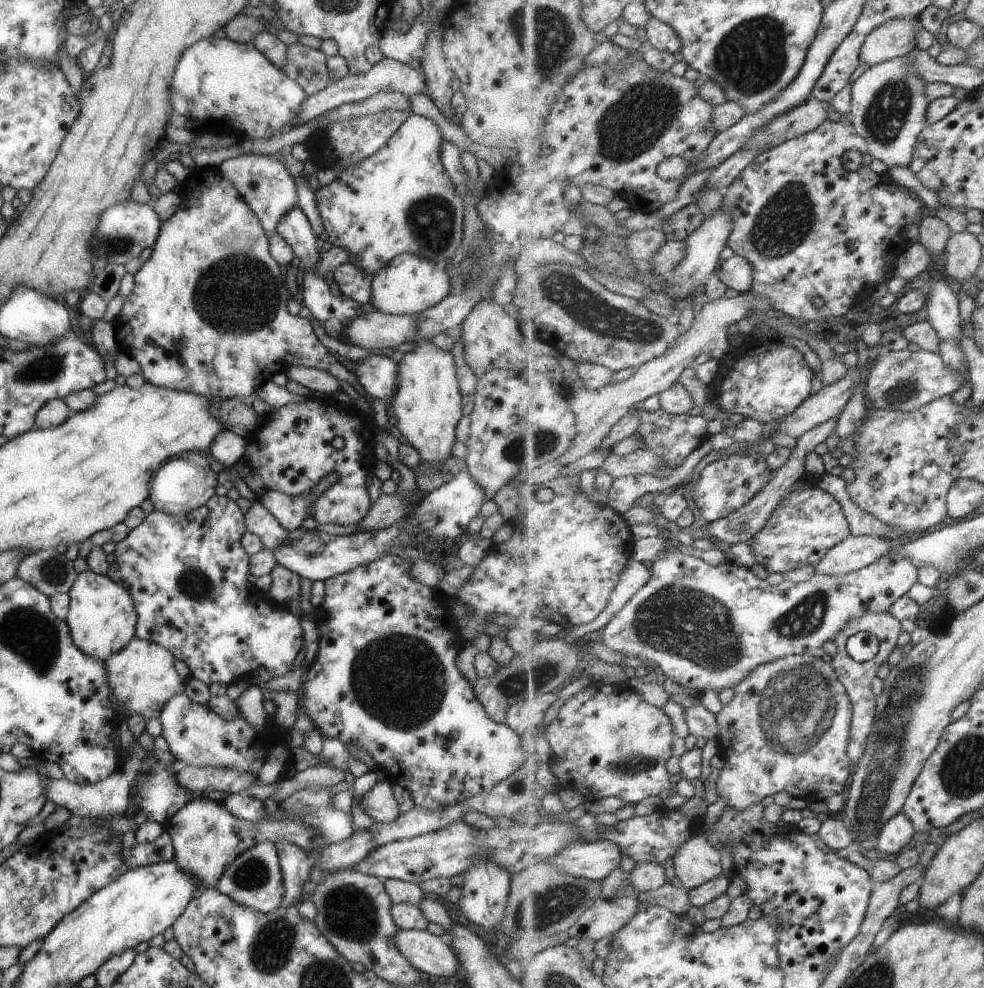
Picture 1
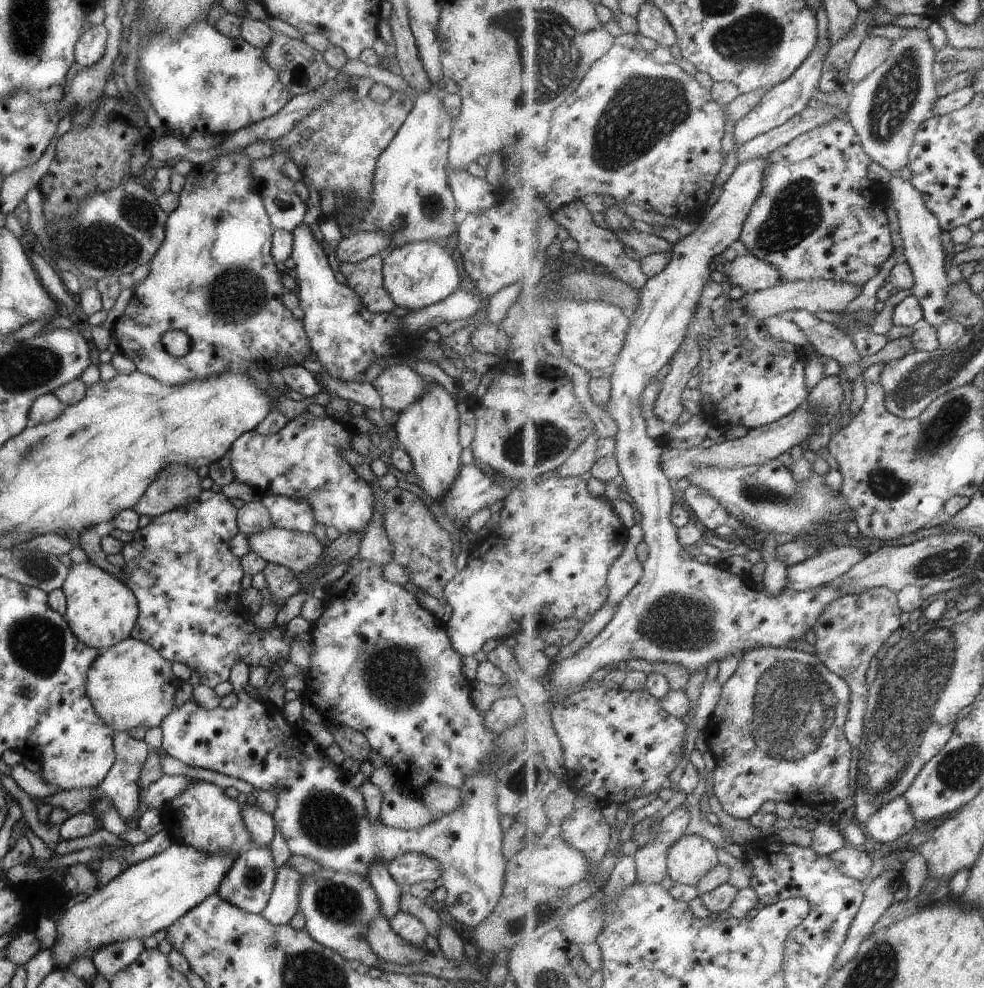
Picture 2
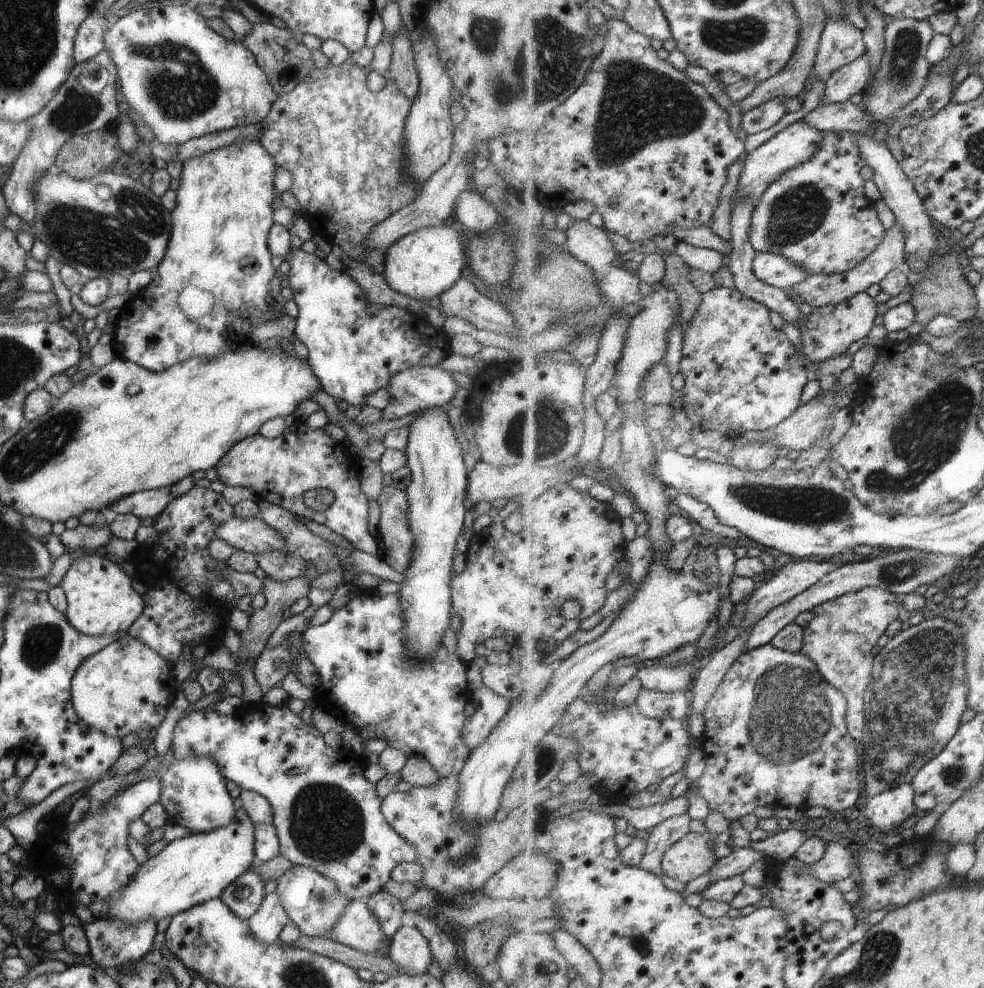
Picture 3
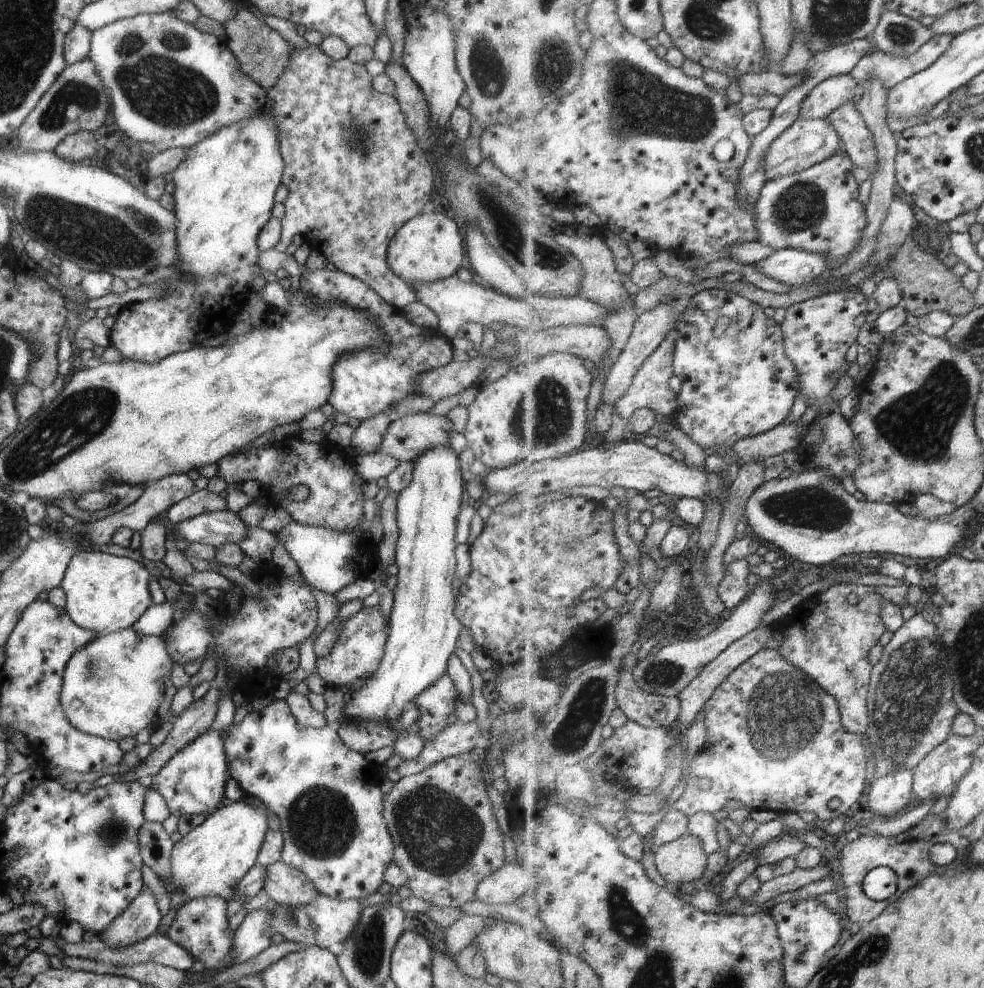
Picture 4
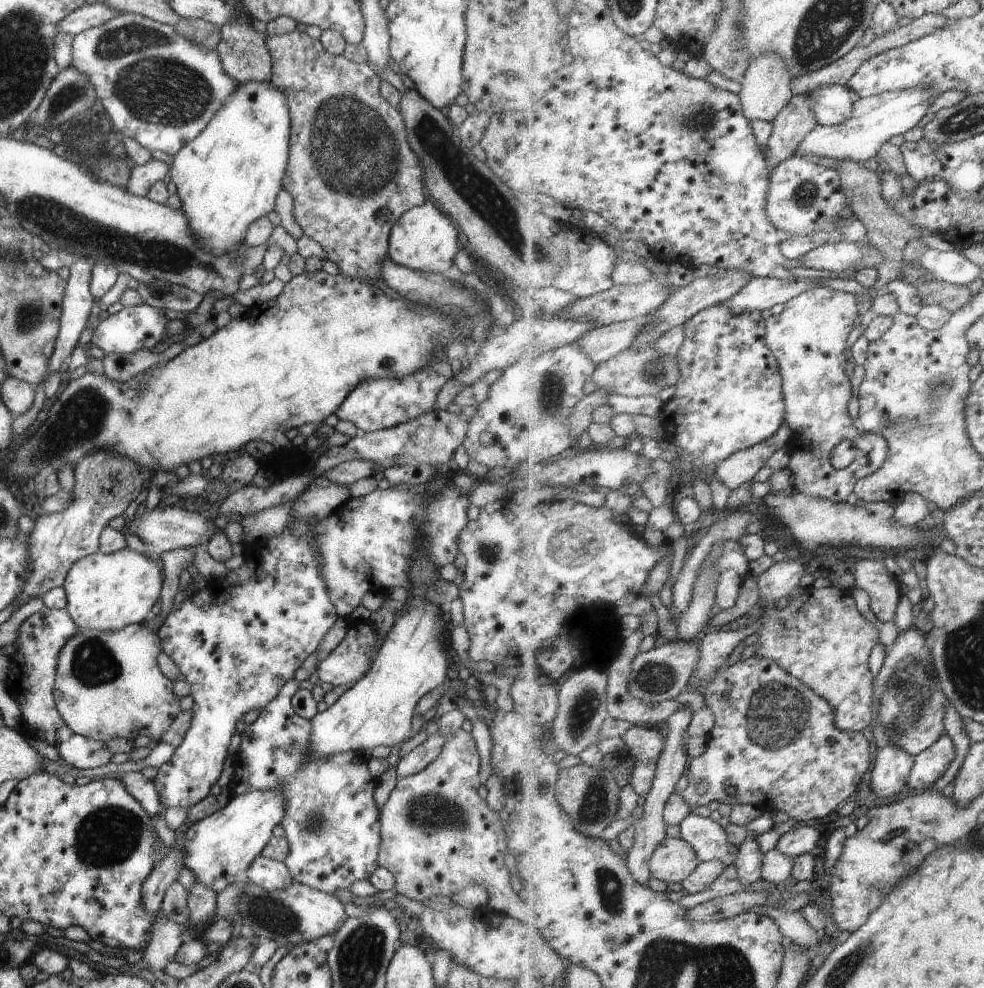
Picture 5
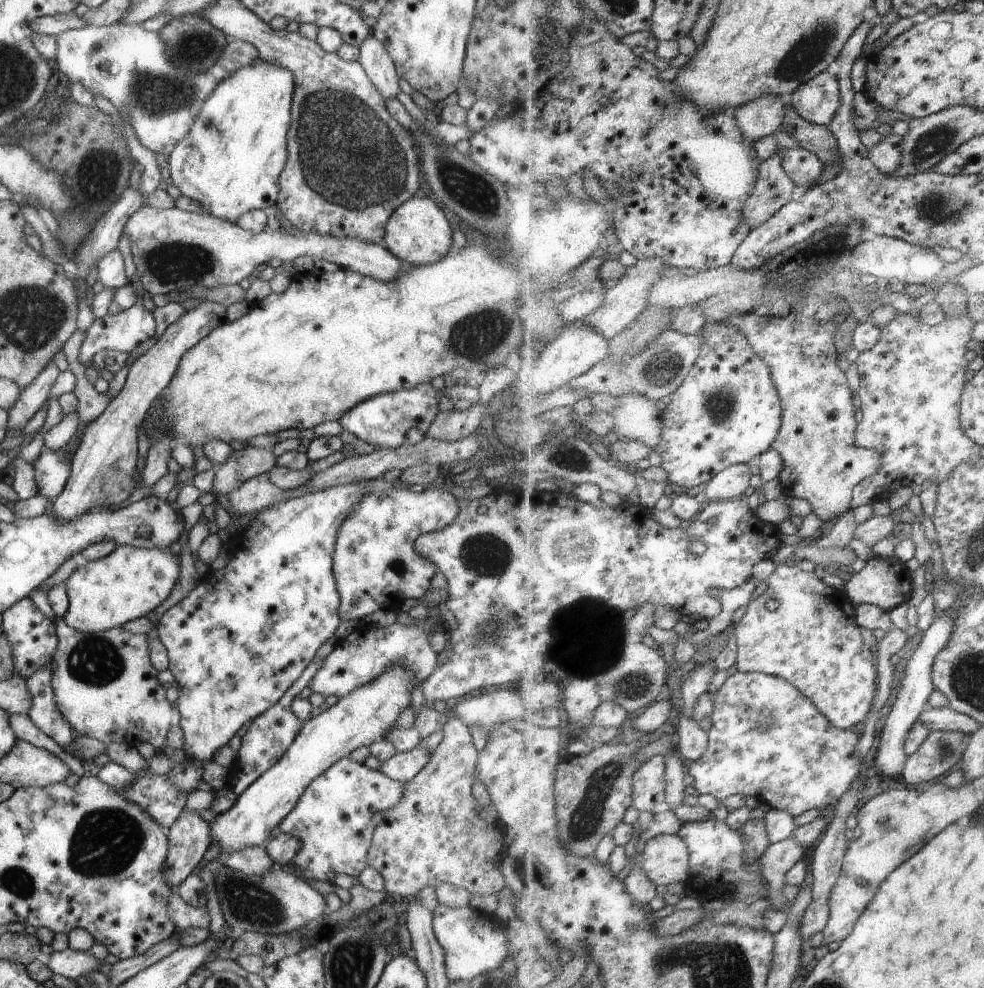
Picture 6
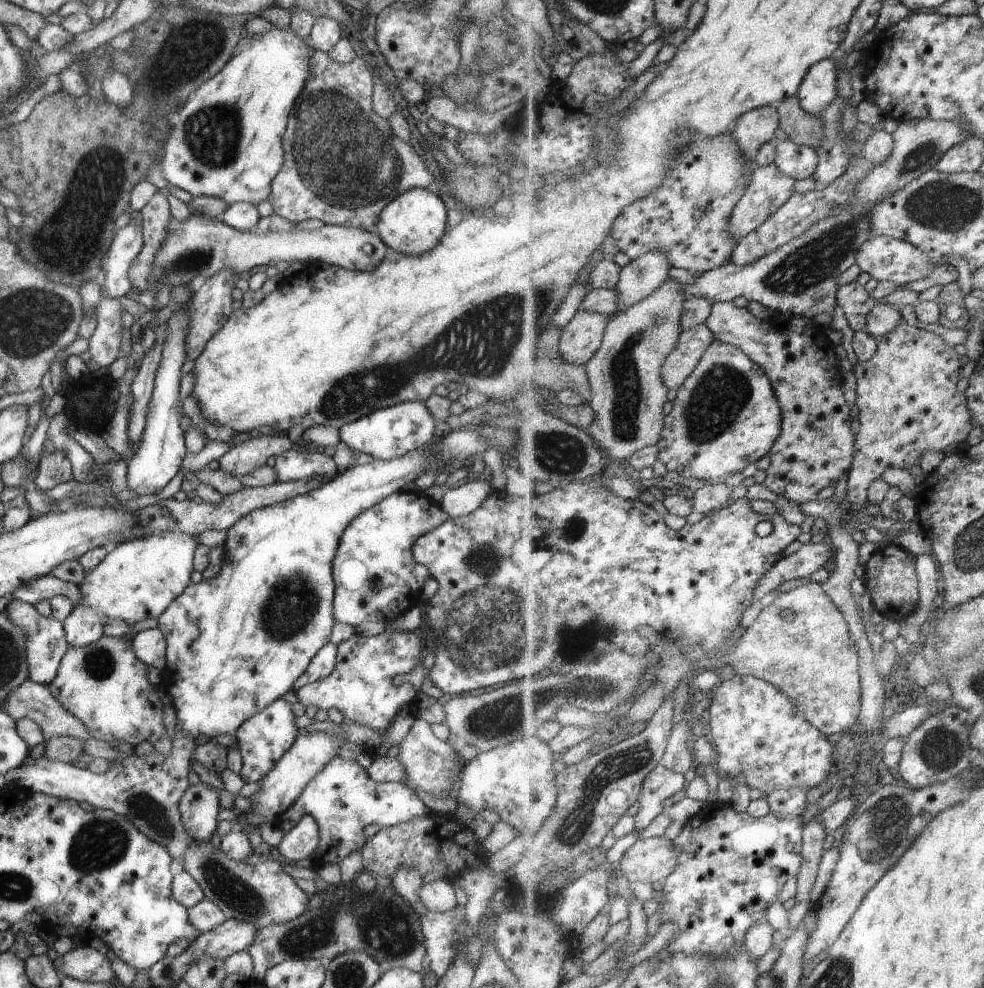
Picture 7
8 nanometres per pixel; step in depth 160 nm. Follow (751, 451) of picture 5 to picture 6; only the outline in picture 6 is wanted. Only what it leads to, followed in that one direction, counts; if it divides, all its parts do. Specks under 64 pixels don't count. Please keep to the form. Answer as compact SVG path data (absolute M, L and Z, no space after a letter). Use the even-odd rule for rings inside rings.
M747 463L723 469L713 480L707 482L706 489L701 495L704 505L706 506L705 502L709 501L728 501L743 496L743 492L749 488L749 478L754 472Z

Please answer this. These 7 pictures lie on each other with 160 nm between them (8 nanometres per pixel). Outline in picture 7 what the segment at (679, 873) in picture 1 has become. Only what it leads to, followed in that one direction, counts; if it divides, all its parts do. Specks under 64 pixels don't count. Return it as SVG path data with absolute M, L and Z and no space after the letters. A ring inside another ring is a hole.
M667 836L641 838L628 846L620 869L628 882L663 884L675 872L678 860L679 852Z

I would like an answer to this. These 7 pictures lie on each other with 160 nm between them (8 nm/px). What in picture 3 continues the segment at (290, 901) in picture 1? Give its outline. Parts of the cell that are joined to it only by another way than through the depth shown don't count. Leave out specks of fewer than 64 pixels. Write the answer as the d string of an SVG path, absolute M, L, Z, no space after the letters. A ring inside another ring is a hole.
M277 891L266 894L259 908L246 921L250 935L257 940L266 943L275 941L281 928L289 922Z

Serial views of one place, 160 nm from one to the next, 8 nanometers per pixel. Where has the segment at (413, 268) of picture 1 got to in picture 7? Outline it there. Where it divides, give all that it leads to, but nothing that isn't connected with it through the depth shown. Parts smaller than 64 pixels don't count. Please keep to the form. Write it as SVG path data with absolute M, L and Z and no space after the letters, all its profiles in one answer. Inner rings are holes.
M412 188L388 202L377 215L375 234L386 244L387 248L407 254L418 255L431 250L444 235L447 225L443 202L438 194L427 189Z

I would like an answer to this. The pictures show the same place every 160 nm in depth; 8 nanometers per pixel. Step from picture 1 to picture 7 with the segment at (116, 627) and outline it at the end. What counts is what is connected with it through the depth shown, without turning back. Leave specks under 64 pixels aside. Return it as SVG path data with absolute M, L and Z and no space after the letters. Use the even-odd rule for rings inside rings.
M161 531L113 546L97 566L84 573L78 585L81 600L74 603L61 622L68 644L80 647L97 640L106 620L133 624L144 618L157 618L190 583L196 537L181 531Z

